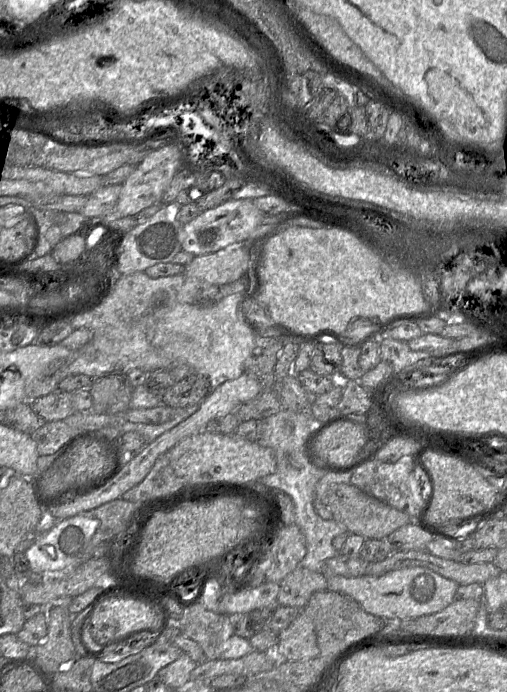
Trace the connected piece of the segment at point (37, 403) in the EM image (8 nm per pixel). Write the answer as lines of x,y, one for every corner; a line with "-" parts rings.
58,388
48,395
27,402
31,410
46,422
64,420
75,412
72,395

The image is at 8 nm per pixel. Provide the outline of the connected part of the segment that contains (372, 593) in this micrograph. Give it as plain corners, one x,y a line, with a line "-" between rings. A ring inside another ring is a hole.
407,567
380,576
327,576
327,590
349,596
362,609
383,619
416,619
439,612
455,600
459,584
424,567

